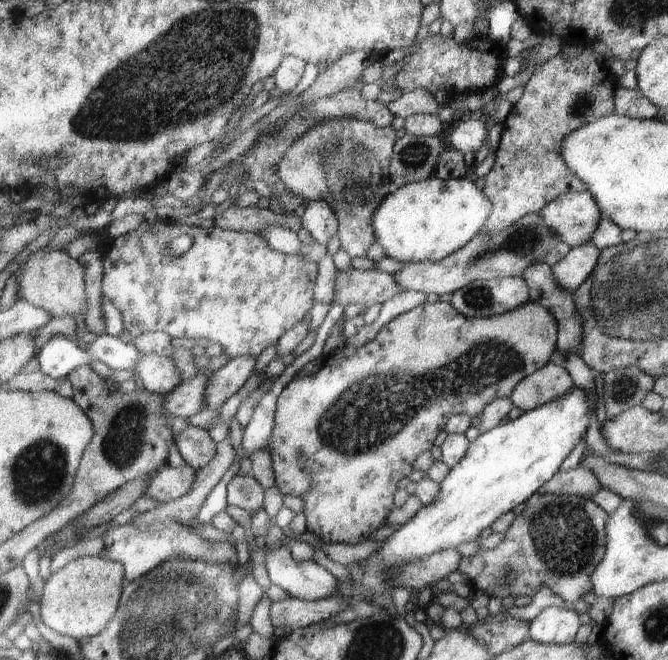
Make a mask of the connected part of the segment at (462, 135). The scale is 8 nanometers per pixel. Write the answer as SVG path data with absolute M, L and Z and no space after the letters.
M486 117L479 120L460 121L449 137L453 147L463 153L477 153L488 142L489 123Z

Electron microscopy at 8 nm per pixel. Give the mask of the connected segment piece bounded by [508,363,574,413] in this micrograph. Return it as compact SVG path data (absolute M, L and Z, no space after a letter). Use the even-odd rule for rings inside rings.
M548 363L522 379L508 400L512 407L525 413L568 394L573 388L567 370L560 365Z

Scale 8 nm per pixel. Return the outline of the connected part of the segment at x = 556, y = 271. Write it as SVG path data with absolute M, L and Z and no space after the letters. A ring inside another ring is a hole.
M591 242L571 247L565 257L551 267L555 283L569 292L575 291L595 268L599 254Z

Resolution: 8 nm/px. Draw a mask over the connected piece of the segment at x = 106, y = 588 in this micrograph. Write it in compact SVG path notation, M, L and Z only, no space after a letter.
M85 556L67 563L46 580L38 620L61 636L75 641L101 635L115 619L124 593L126 571L123 564L108 558Z

